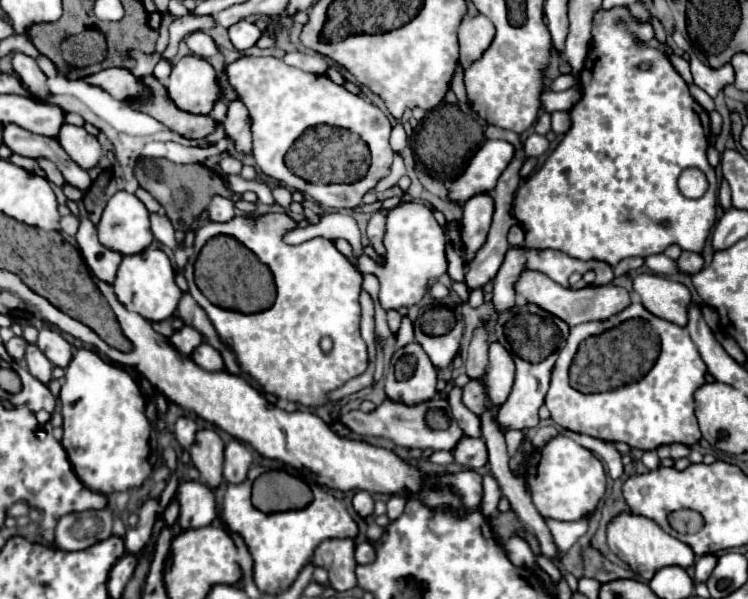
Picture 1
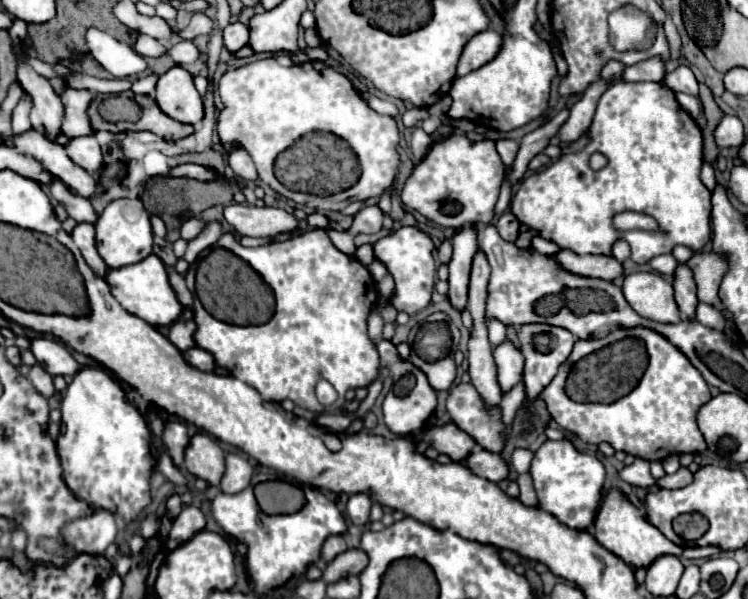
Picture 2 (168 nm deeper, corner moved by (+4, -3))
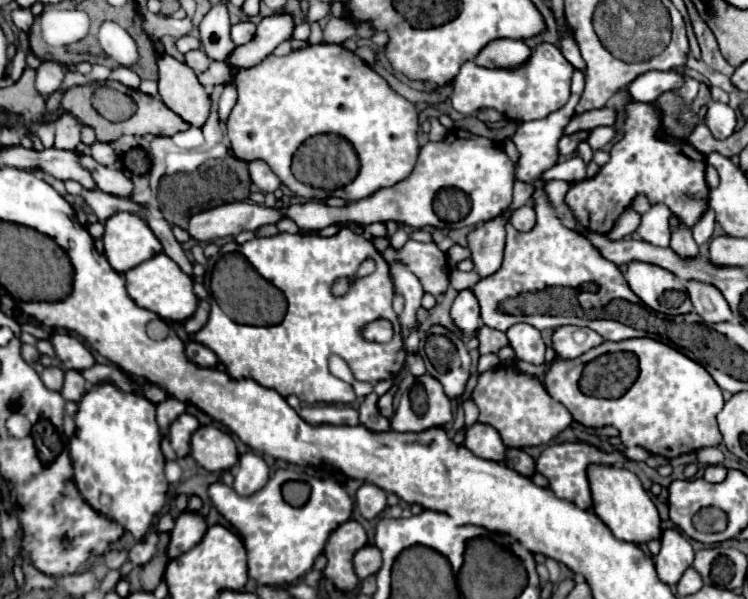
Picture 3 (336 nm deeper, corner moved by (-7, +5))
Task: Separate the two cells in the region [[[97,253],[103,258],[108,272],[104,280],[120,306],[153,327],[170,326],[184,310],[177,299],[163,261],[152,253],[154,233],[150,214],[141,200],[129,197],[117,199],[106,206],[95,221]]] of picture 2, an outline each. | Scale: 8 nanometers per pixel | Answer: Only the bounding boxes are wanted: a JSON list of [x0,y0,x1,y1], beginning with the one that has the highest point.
[[95,197,154,269],[104,253,184,327]]

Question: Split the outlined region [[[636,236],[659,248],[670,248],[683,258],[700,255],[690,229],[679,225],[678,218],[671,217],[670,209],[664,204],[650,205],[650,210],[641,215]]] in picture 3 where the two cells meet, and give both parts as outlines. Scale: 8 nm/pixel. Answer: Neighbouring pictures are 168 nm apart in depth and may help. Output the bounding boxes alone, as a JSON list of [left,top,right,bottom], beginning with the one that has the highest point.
[[636,204,671,248],[669,217,700,258]]

